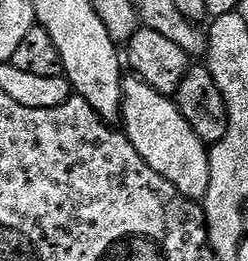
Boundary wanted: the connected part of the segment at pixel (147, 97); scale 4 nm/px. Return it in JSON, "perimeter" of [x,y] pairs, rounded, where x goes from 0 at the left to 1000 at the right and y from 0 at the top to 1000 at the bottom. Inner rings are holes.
{"perimeter":[[[540,295],[496,307],[488,487],[577,613],[750,762],[815,770],[843,693],[843,563],[778,510],[762,464],[677,368],[633,356],[585,310]]]}

